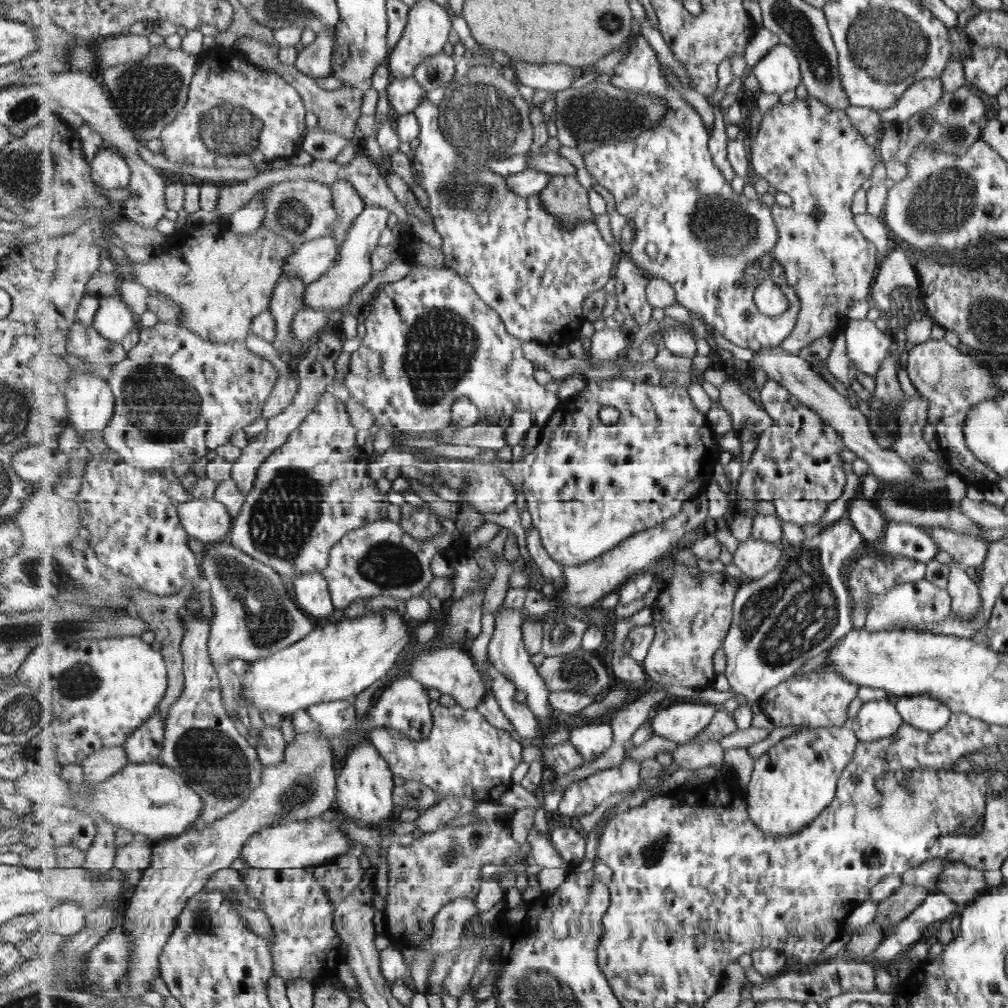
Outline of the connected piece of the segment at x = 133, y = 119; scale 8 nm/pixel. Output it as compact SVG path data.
M155 43L151 54L141 62L103 68L104 86L109 88L110 98L113 96L111 100L115 100L113 106L138 140L161 138L161 132L187 106L199 58L200 54L189 54L180 48L169 49L162 43Z

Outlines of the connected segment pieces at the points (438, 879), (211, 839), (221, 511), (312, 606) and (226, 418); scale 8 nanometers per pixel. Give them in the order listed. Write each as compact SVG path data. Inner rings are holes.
M477 822L474 824L441 828L435 832L424 833L419 838L414 836L413 842L402 846L398 842L389 842L386 860L388 863L388 896L387 906L384 910L385 938L391 942L392 948L403 946L411 947L423 943L433 935L437 913L461 897L475 897L479 894L481 886L481 868L485 864L506 864L507 858L515 856L521 850L521 843L517 842L511 834L511 829L506 828L503 822Z
M296 733L294 742L286 747L283 761L279 765L263 766L261 785L253 791L247 802L237 808L235 812L217 820L216 823L211 824L205 830L191 829L178 837L154 843L152 866L143 871L137 889L123 910L122 926L127 929L127 933L131 937L135 937L135 940L131 942L133 943L132 954L134 956L132 957L129 974L125 976L125 980L119 982L119 991L121 991L122 998L125 998L127 1002L141 1003L143 1002L140 999L141 996L147 990L153 990L151 979L159 975L157 971L161 973L160 957L177 926L177 916L183 912L187 902L205 888L215 872L231 868L233 860L241 857L241 850L253 835L271 826L289 822L289 820L305 821L306 819L320 817L328 810L335 809L339 771L336 771L333 762L335 762L335 754L333 754L332 742L329 742L328 738L324 738L321 734Z
M193 497L180 504L180 521L188 535L209 547L229 539L234 519L227 506L216 498Z
M305 572L303 575L297 576L292 583L293 592L297 595L297 602L309 615L318 618L328 618L330 621L333 612L335 612L335 603L328 588L328 582L321 572Z
M156 324L155 327L143 327L137 345L128 351L129 355L125 360L111 366L108 381L116 396L116 411L113 414L109 426L103 431L104 440L109 449L116 451L121 458L137 468L147 470L170 470L179 464L193 464L199 458L207 456L209 450L216 450L223 444L229 443L231 436L237 430L244 429L253 424L255 419L263 416L265 403L268 402L269 395L272 394L274 387L280 378L281 373L277 372L275 364L271 360L265 360L263 356L251 352L242 342L231 344L214 344L209 340L204 340L199 334L192 332L185 326L173 326L173 324Z

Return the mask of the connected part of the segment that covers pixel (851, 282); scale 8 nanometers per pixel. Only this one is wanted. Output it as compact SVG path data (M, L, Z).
M806 96L803 99L795 98L794 101L791 101L788 104L777 103L774 107L771 107L769 111L763 114L762 120L759 124L759 129L756 132L755 139L751 140L749 145L750 150L750 162L751 167L754 172L754 175L757 179L765 178L767 182L778 192L783 192L788 194L792 200L792 206L790 208L783 208L778 205L773 205L772 214L774 221L777 224L779 230L779 243L775 247L774 252L771 254L770 260L776 261L779 265L782 265L784 269L785 277L787 282L793 286L797 294L799 294L800 310L799 315L797 316L796 328L792 335L784 341L782 345L782 350L789 351L791 353L797 353L803 348L807 348L811 342L815 339L821 337L831 338L835 333L842 331L847 326L848 318L847 312L849 308L853 306L853 298L867 298L871 294L871 288L875 281L875 270L877 270L877 250L875 244L872 241L869 241L863 233L860 232L860 229L856 224L856 216L851 212L851 204L853 204L853 198L855 198L855 192L861 190L863 182L870 179L877 162L879 162L880 155L879 150L873 140L868 139L855 125L851 117L849 117L848 112L845 109L836 109L835 107L830 107L828 104L823 104L817 97Z

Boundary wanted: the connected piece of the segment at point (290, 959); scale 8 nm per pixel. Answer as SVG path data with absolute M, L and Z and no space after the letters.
M246 866L240 874L247 885L247 896L259 900L259 909L269 916L273 934L269 948L272 949L276 975L286 981L303 978L315 984L325 978L335 978L343 959L343 939L336 929L335 905L327 895L325 885L315 879L312 869L273 870Z

